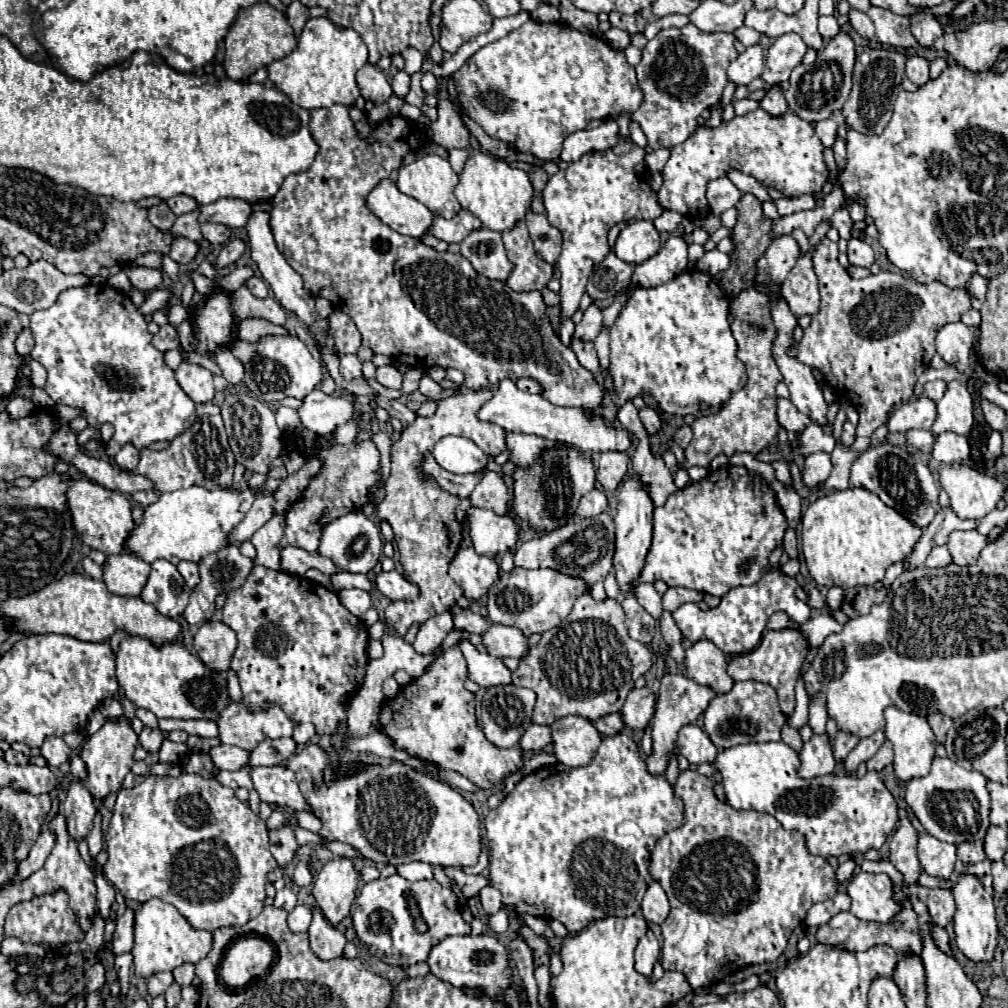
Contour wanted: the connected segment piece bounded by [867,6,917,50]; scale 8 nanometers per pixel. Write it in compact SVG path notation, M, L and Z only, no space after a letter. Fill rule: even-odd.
M875 6L869 8L867 16L875 24L875 36L879 38L879 42L903 50L917 48L917 40L911 34L907 16L897 16L885 8L875 8Z

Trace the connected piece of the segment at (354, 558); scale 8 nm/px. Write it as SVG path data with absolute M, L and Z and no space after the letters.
M361 510L349 512L337 520L333 520L325 530L319 546L319 554L331 558L335 564L339 564L345 572L361 572L367 574L377 564L383 550L381 530L379 524L373 522L369 516L365 516Z

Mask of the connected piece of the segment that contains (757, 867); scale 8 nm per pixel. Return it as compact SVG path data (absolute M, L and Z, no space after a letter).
M683 770L679 772L679 778L675 782L675 794L681 796L683 804L685 804L685 824L669 834L665 834L655 850L651 852L651 866L649 866L649 874L655 882L661 884L661 888L667 892L669 904L671 904L671 914L667 916L667 920L661 924L661 934L663 934L663 946L661 946L661 958L663 958L663 968L665 970L673 970L673 972L683 972L687 976L687 982L691 984L691 988L699 988L699 986L713 986L717 982L721 982L725 976L735 974L739 970L743 970L745 966L751 964L761 964L761 962L773 962L777 960L783 950L787 948L787 942L793 934L793 930L803 922L803 918L807 916L809 908L817 902L829 900L831 896L837 894L839 890L839 882L835 876L835 870L831 868L831 864L827 862L827 858L823 856L813 856L811 852L807 852L807 844L805 844L805 836L799 830L785 830L771 814L767 812L755 812L755 810L735 810L725 802L719 802L713 794L713 786L715 782L721 780L719 774L715 774L713 778L705 778L701 776L697 770Z

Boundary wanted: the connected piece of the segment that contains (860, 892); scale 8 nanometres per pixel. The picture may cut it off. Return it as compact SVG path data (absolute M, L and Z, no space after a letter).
M857 872L851 880L845 882L845 890L849 894L851 912L859 920L875 920L875 922L891 922L895 912L901 910L893 896L893 882L887 874L867 874Z

